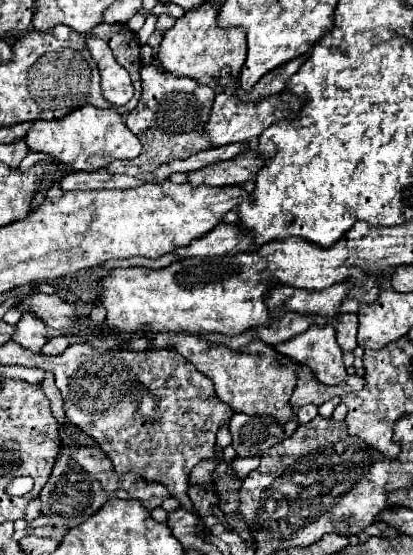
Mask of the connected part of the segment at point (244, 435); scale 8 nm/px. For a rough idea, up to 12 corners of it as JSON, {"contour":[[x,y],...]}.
{"contour":[[297,415],[231,417],[237,457],[263,455],[299,427]]}

